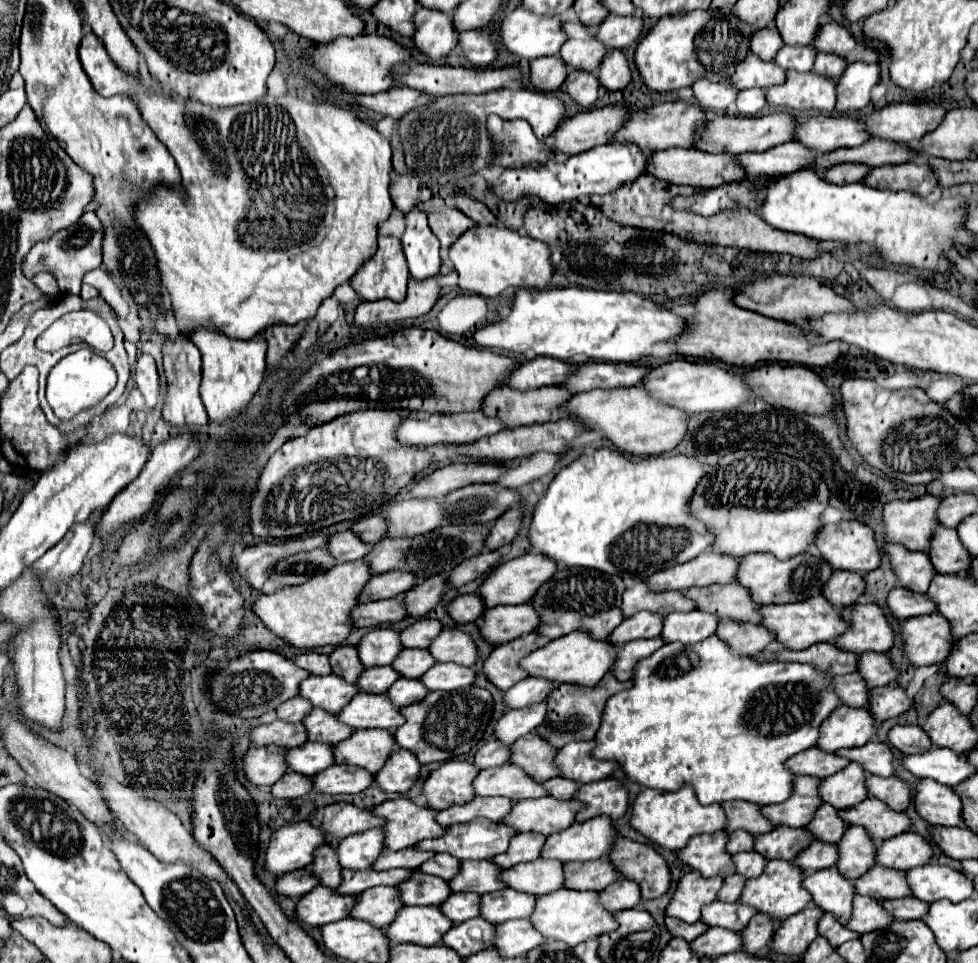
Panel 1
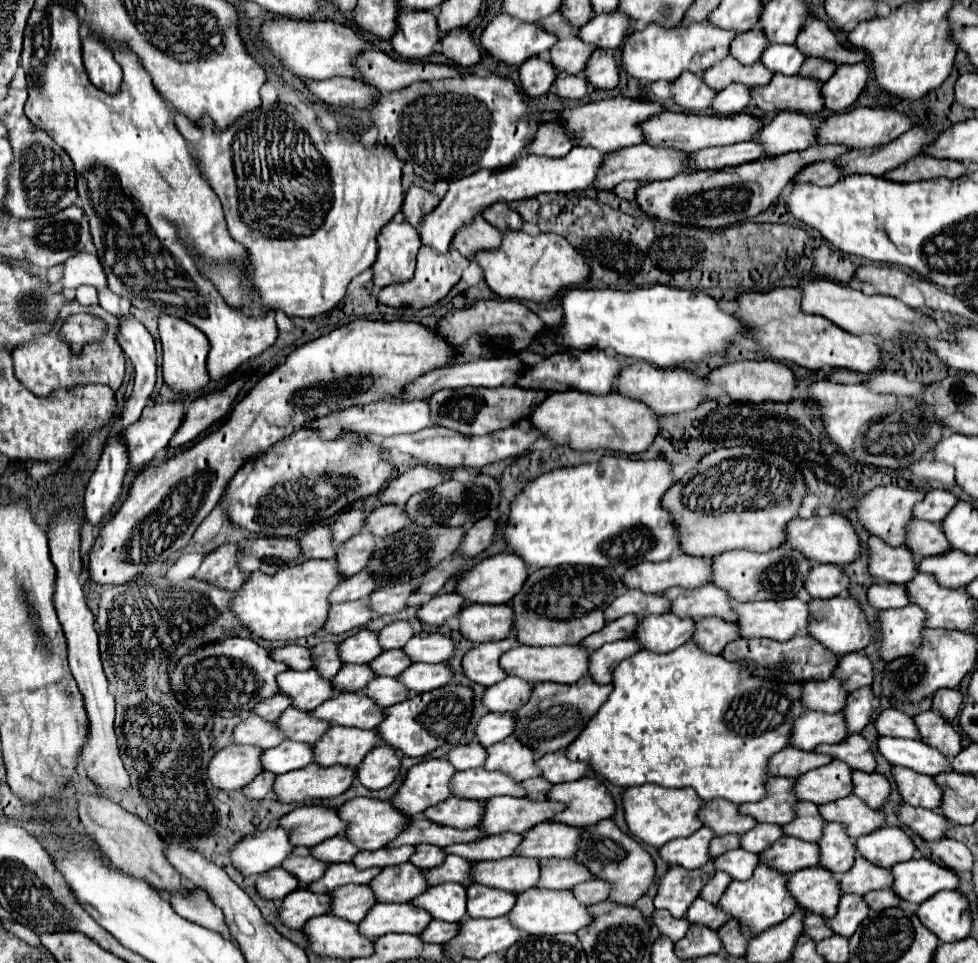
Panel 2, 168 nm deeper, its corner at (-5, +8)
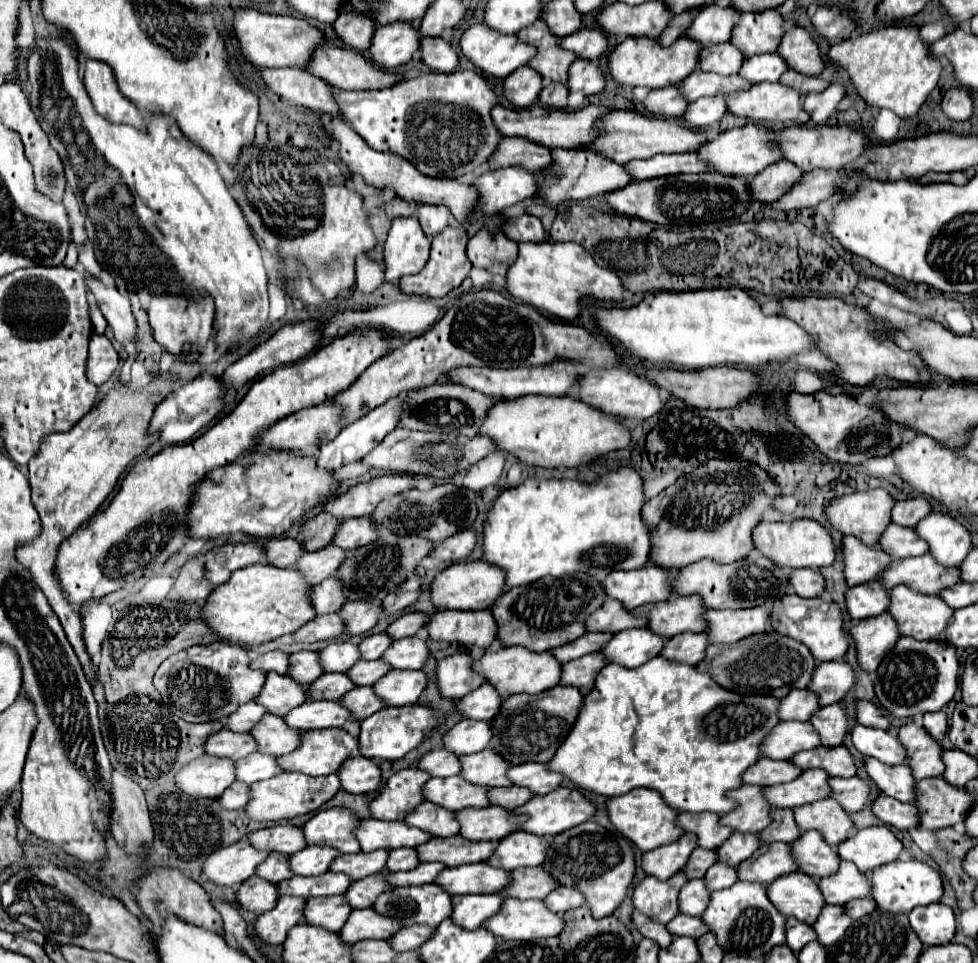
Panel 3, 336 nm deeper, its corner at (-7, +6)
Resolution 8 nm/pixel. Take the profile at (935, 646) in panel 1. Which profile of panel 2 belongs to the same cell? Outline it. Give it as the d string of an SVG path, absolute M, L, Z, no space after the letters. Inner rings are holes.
M915 604L883 610L881 620L881 656L883 660L895 660L913 654L923 644L923 628L927 614Z

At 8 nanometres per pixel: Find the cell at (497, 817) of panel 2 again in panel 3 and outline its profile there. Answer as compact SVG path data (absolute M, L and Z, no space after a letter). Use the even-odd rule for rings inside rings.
M487 806L481 810L459 810L455 812L455 818L461 826L459 836L473 842L497 842L517 830L521 822L525 822L525 816L511 816L509 810L499 806Z

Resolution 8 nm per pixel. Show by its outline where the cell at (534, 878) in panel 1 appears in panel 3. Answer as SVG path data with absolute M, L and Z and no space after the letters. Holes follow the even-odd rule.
M485 862L445 868L435 878L435 884L453 894L495 894L509 884L509 872L497 870Z

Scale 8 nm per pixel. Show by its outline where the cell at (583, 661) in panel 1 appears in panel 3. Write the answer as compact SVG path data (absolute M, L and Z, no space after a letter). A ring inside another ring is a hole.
M521 646L517 648L501 648L497 652L485 650L479 660L473 662L473 670L491 684L501 698L511 694L541 694L541 690L549 690L549 686L557 686L561 678L561 664L549 652L531 652Z

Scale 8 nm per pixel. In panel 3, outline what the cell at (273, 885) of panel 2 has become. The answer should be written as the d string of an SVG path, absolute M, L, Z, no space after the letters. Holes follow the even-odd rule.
M247 878L235 892L235 898L243 910L261 914L265 910L271 910L277 904L277 886L269 886L263 878Z

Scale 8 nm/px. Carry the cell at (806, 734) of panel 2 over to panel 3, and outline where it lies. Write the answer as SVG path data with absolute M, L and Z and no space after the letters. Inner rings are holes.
M781 722L761 742L761 754L773 760L791 760L793 754L817 748L817 744L821 742L809 722Z

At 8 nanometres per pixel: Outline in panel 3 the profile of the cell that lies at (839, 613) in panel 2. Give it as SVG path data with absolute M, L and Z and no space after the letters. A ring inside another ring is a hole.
M785 594L783 598L771 604L771 624L773 630L795 638L797 642L805 644L813 654L815 662L829 662L841 660L849 648L847 636L841 630L841 610L835 602L823 598L799 598L795 594Z

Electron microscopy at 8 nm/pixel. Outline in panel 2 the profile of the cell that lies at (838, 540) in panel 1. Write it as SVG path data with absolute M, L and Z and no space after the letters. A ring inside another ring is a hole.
M829 514L829 516L813 516L813 518L797 518L791 520L787 526L787 544L793 548L801 548L801 552L819 564L839 564L847 566L855 562L861 554L861 540L855 532L851 520L847 520L841 514Z

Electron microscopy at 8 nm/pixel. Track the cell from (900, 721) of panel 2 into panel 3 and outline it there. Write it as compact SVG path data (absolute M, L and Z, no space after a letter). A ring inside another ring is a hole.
M855 700L855 718L863 726L885 728L885 730L889 728L889 718L881 712L879 706L875 706L873 702L867 702L867 700Z

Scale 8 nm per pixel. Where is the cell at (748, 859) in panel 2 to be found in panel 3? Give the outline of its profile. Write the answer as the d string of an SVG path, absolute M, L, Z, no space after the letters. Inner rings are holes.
M713 864L709 870L707 870L707 876L705 876L705 882L707 882L707 888L711 892L715 890L721 890L721 888L729 888L731 884L737 882L737 868L735 866L725 866L725 864Z

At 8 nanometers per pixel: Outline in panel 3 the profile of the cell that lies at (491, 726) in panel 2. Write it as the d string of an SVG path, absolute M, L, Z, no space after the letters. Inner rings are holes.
M461 720L443 736L443 748L455 756L481 752L487 744L489 724L481 720Z

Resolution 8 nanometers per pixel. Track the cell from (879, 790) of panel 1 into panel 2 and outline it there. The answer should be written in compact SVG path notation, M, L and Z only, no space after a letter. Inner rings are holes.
M853 772L853 784L855 784L855 794L867 802L871 808L881 808L891 794L891 784L883 774L867 774L867 772Z

